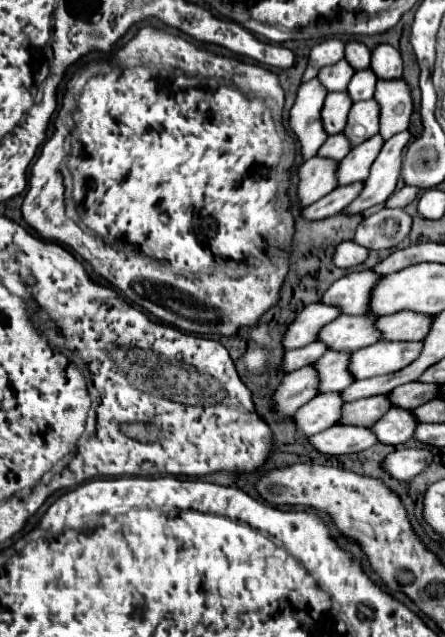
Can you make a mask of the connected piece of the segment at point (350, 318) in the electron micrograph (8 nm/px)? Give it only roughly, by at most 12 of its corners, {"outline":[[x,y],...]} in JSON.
{"outline":[[341,315],[319,341],[357,351],[381,339],[377,315]]}

